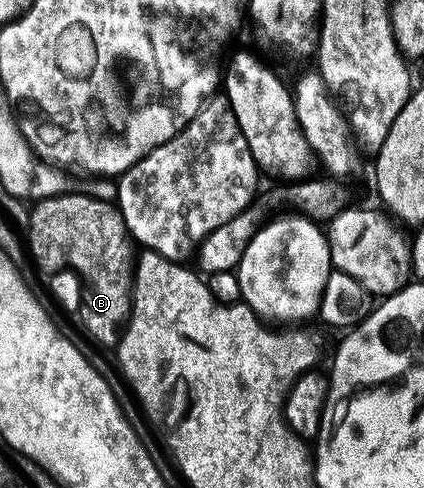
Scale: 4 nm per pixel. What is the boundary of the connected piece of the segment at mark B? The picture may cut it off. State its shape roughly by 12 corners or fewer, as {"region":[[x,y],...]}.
{"region":[[76,191],[30,206],[46,292],[96,346],[131,315],[133,238]]}

